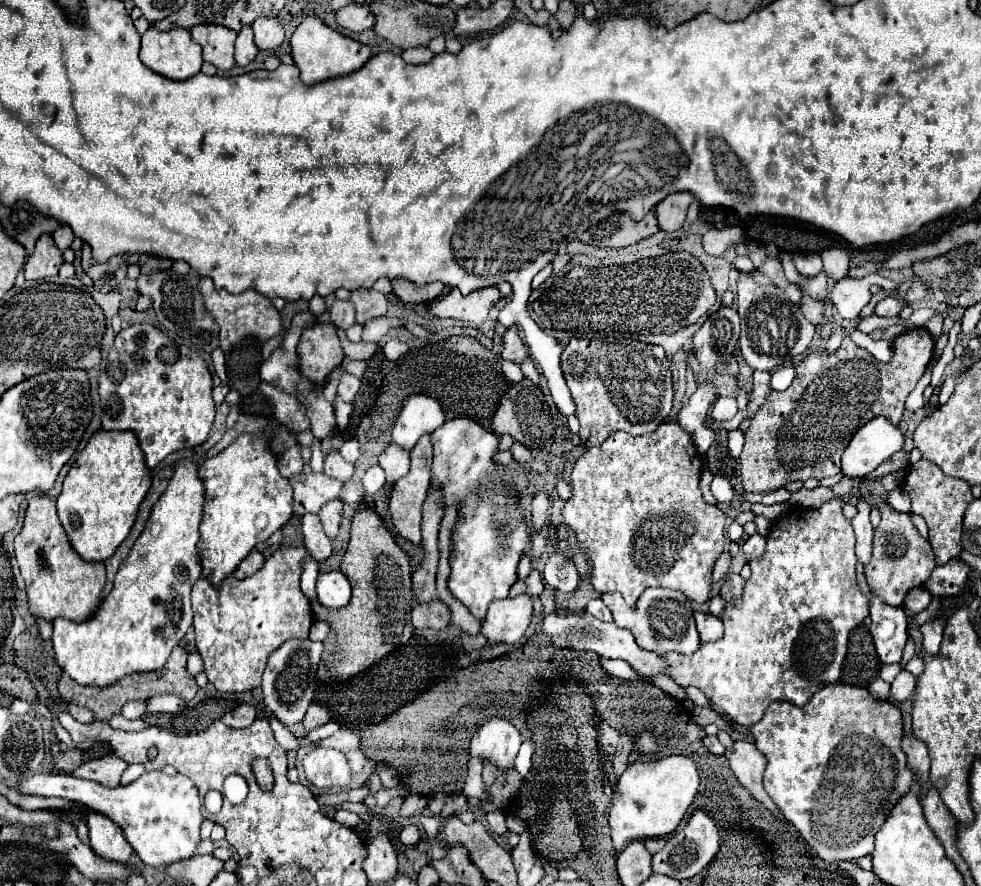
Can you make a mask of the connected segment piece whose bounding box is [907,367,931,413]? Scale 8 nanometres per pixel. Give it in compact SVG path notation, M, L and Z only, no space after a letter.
M931 367L923 373L923 377L919 379L919 383L915 385L915 389L909 393L909 397L907 397L907 409L911 411L911 413L915 413L917 409L921 409L923 405L925 405L925 399L923 399L923 389L929 385L929 381L931 381Z

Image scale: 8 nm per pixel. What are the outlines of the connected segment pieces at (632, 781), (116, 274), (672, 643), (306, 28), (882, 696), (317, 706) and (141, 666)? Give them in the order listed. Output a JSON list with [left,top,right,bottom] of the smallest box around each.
[[609,755,699,851],[81,243,127,293],[601,587,701,655],[291,17,373,85],[868,677,886,700],[303,703,331,731],[53,459,205,687]]

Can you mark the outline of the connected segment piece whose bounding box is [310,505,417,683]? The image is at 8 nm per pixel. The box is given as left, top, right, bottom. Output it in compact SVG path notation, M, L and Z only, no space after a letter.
M363 505L351 521L351 539L341 559L341 571L349 577L353 587L351 603L341 609L329 609L317 601L310 602L315 618L330 625L317 669L317 677L323 683L351 679L383 659L395 647L405 645L413 635L411 609L417 601L411 587L409 557L397 547L379 515Z

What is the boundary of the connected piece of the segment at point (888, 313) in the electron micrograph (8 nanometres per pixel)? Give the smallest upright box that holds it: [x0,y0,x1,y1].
[873,297,903,317]

